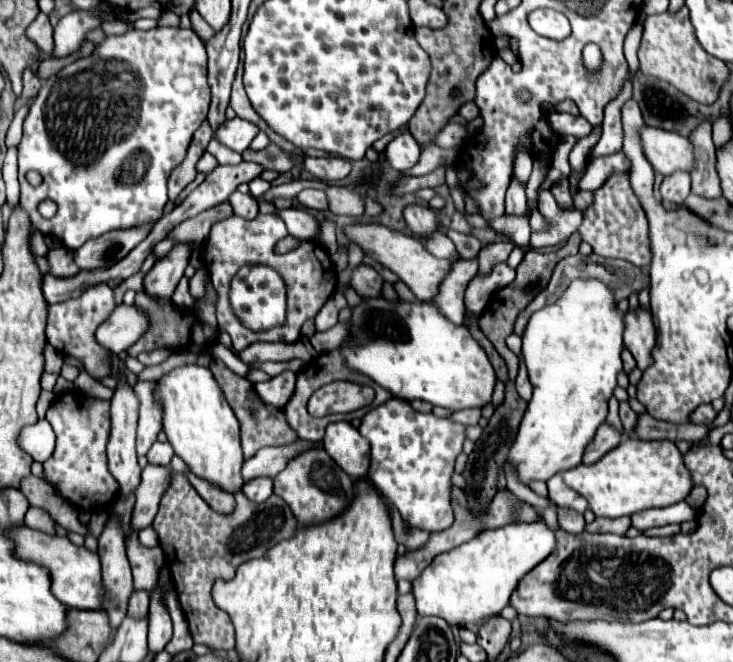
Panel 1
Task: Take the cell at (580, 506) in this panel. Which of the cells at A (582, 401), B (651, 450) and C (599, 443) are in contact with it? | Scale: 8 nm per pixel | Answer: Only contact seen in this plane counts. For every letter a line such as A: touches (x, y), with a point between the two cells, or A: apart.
A: touches (552, 476)
B: touches (574, 490)
C: apart

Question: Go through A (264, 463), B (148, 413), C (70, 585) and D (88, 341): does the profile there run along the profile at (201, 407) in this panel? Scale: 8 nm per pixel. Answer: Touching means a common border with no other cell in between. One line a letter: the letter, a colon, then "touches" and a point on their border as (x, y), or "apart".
A: touches (240, 472)
B: touches (158, 405)
C: apart
D: apart

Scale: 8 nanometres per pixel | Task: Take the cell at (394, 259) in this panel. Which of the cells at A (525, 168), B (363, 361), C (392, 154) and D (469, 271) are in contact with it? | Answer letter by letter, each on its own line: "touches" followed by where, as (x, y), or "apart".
A: apart
B: touches (423, 299)
C: apart
D: touches (442, 281)

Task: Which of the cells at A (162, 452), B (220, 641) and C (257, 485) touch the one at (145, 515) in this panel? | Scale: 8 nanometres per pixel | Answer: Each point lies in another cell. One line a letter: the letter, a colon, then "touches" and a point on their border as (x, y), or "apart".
A: touches (159, 465)
B: touches (161, 497)
C: apart

